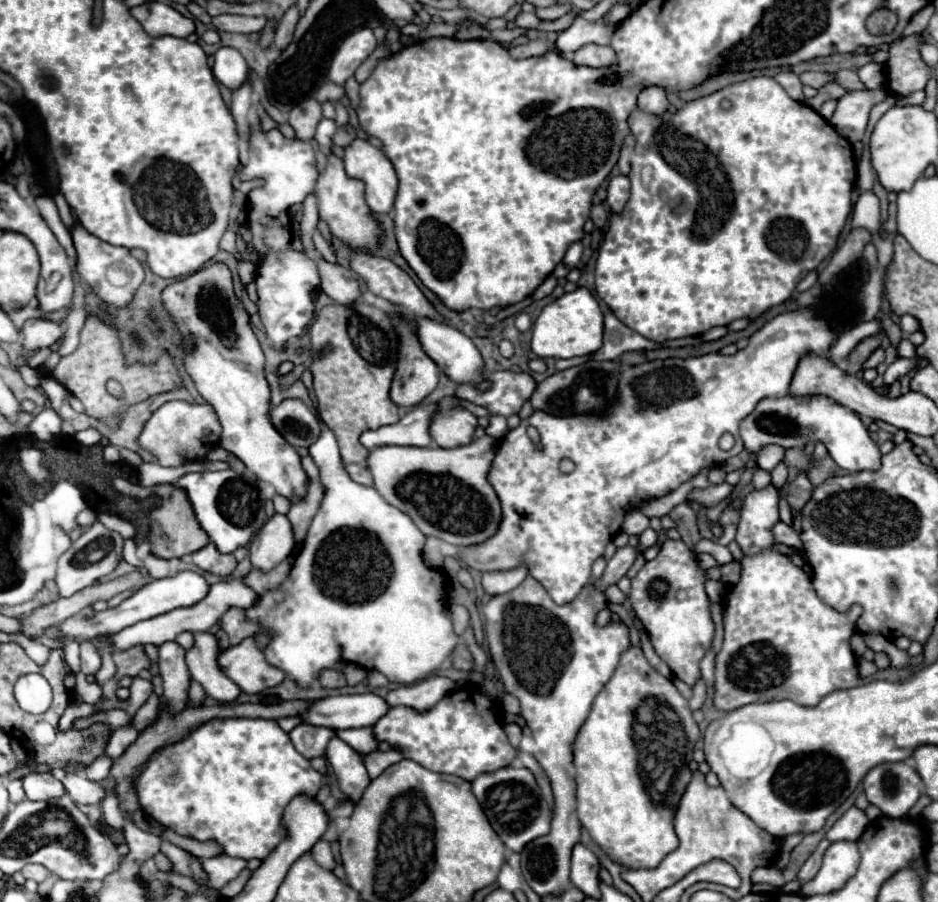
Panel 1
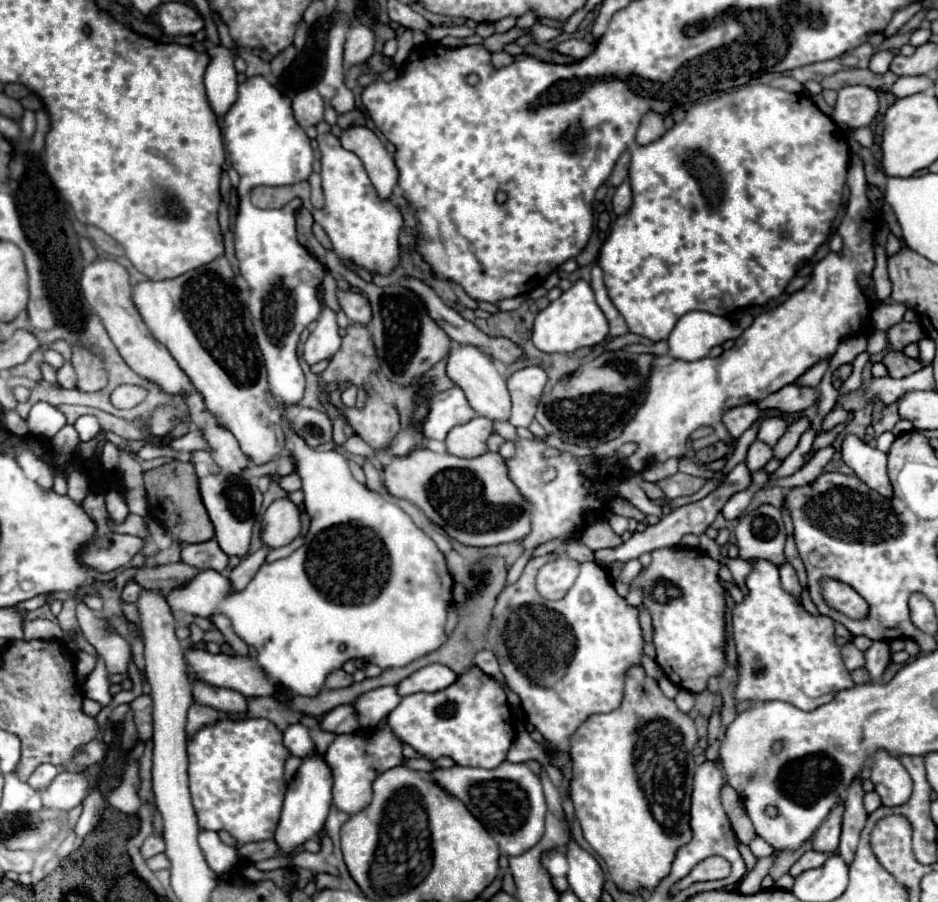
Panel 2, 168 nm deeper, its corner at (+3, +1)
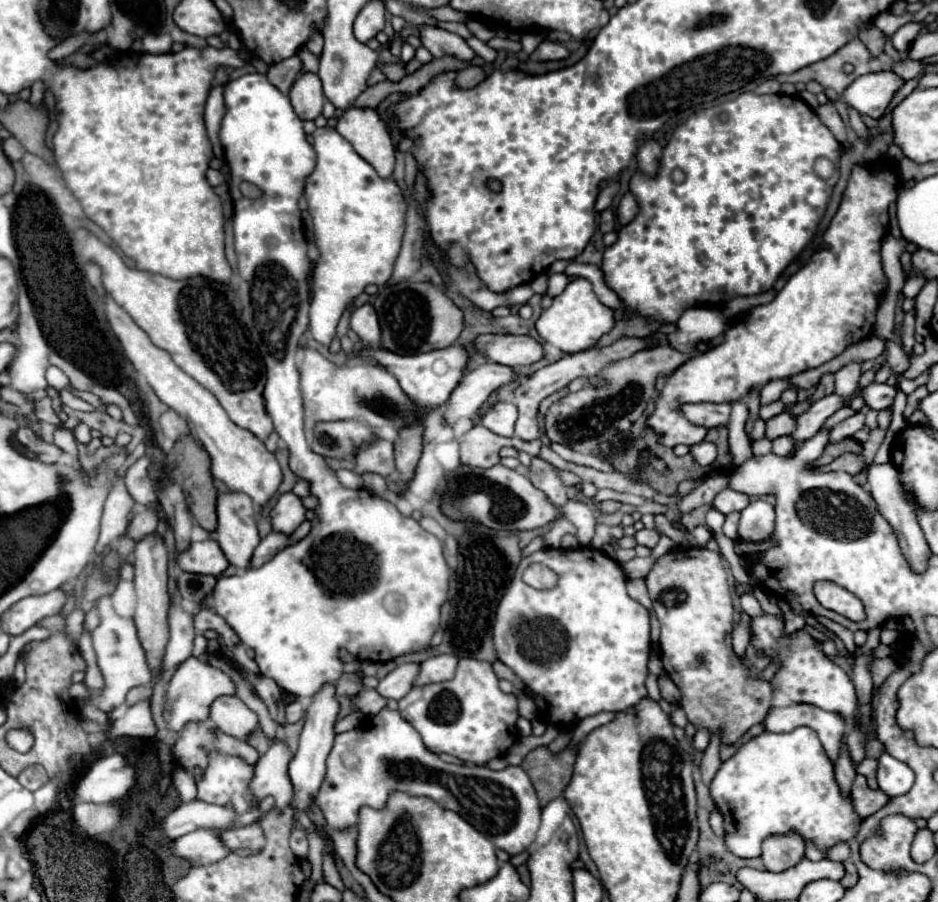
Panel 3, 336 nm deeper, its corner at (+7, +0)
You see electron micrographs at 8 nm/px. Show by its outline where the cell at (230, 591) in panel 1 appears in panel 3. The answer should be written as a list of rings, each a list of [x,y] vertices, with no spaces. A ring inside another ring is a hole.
[[[270,533],[266,535],[260,545],[256,547],[254,555],[252,555],[252,561],[250,561],[250,567],[252,569],[258,569],[262,567],[266,561],[270,561],[278,551],[282,551],[286,545],[290,545],[290,539],[288,535],[282,535],[282,533]]]

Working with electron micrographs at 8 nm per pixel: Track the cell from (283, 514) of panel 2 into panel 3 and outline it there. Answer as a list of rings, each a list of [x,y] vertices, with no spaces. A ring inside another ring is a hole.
[[[294,493],[280,495],[276,505],[270,511],[272,531],[290,535],[304,521],[304,513],[306,513],[306,509],[302,507],[300,497],[296,497]]]

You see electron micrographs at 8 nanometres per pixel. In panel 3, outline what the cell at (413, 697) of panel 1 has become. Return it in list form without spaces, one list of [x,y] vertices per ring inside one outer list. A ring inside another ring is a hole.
[[[454,655],[430,657],[430,659],[420,663],[420,673],[418,673],[414,685],[424,687],[424,685],[430,685],[430,683],[450,681],[454,677],[456,665],[458,665],[458,657],[454,657]]]

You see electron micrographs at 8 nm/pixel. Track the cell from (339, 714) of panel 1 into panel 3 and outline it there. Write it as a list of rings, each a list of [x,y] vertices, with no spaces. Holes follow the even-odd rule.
[[[404,663],[404,665],[396,667],[392,673],[388,673],[384,679],[380,679],[376,691],[384,699],[396,699],[398,701],[412,689],[412,681],[416,675],[418,675],[418,665]]]

